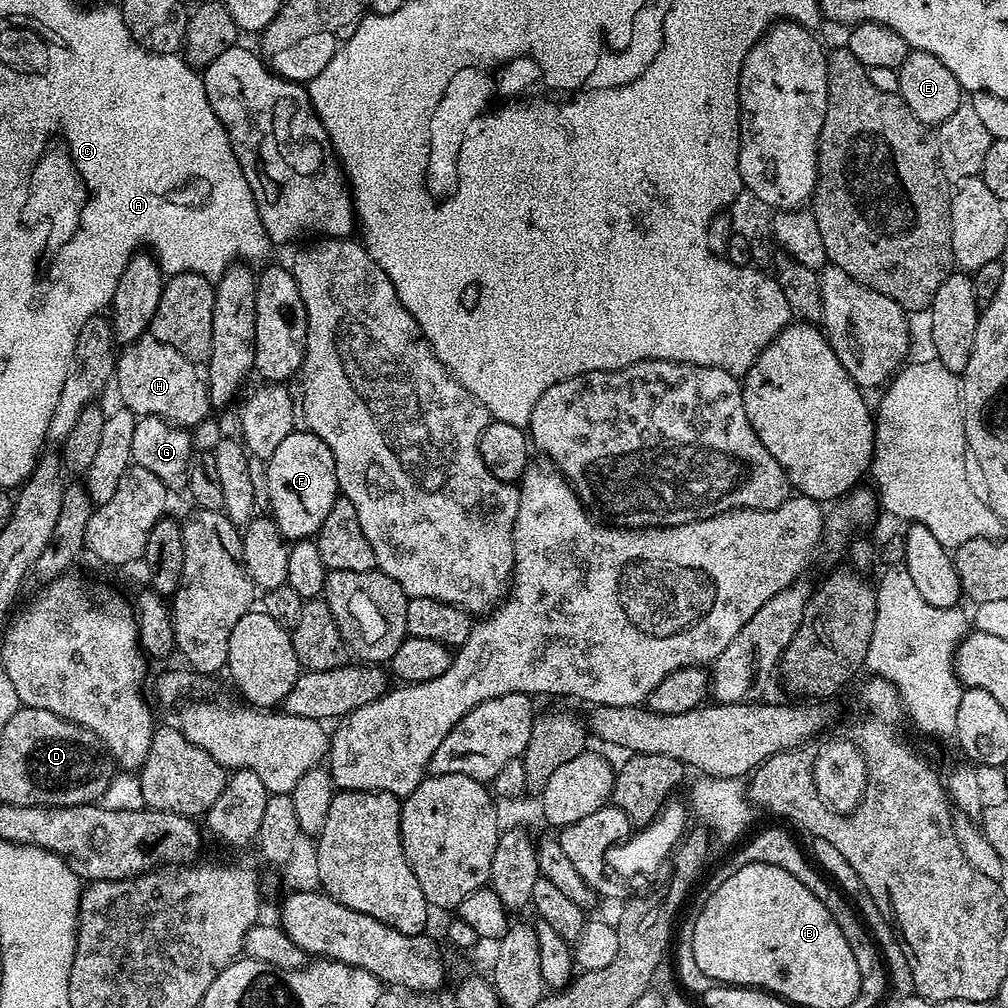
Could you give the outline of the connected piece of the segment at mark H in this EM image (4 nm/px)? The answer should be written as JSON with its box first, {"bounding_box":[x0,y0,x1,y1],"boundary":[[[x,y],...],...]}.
{"bounding_box":[114,334,210,430],"boundary":[[[151,334],[139,336],[134,343],[123,345],[122,351],[116,356],[116,371],[114,373],[114,388],[120,395],[119,403],[134,413],[141,416],[157,416],[169,420],[177,428],[192,430],[196,424],[210,416],[207,383],[196,373],[197,365],[191,360],[182,358],[174,346],[166,346],[166,342],[158,342]]]}

